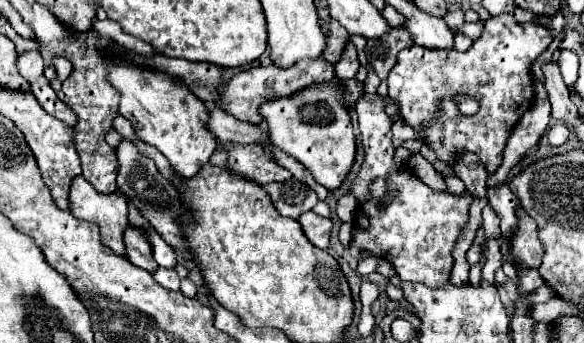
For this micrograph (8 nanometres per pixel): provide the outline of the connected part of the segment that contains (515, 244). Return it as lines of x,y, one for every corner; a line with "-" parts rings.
523,208
517,210
517,216
519,216
519,228
511,240
511,250
519,258
521,266
537,268
545,252
537,238
537,224
527,212
523,212

